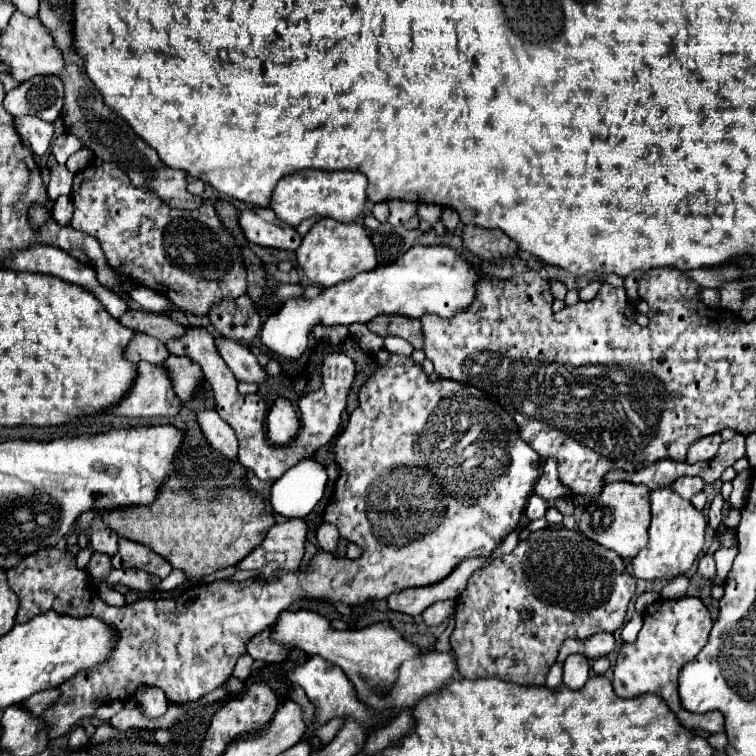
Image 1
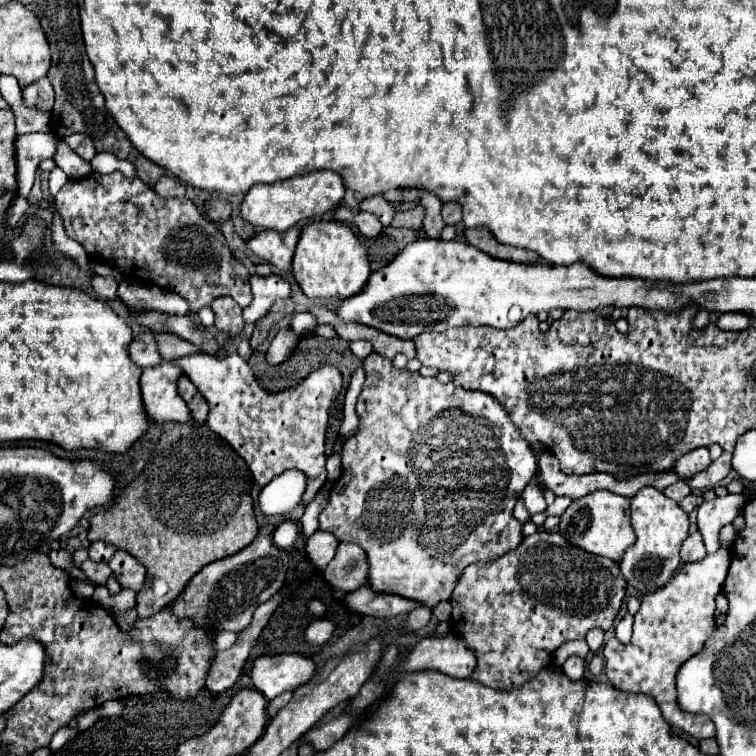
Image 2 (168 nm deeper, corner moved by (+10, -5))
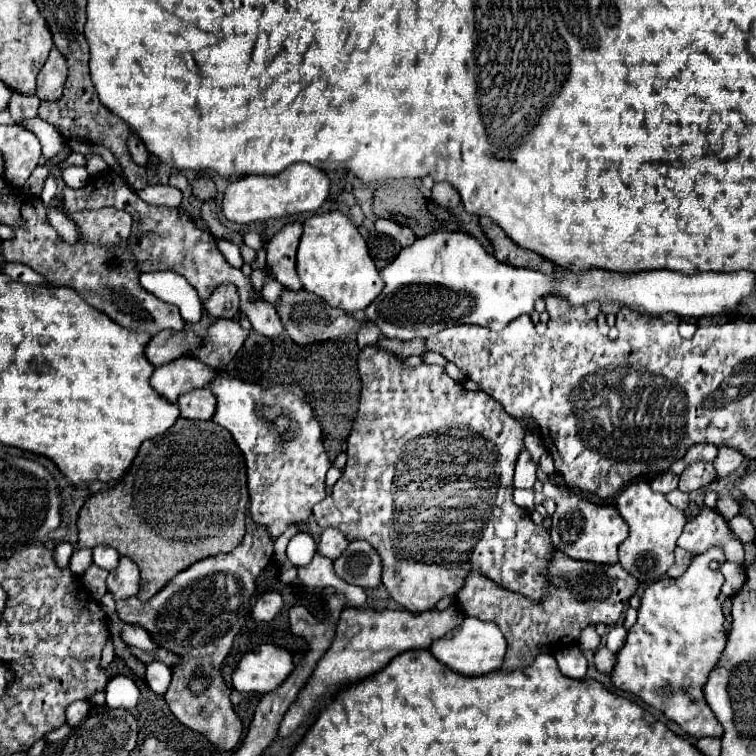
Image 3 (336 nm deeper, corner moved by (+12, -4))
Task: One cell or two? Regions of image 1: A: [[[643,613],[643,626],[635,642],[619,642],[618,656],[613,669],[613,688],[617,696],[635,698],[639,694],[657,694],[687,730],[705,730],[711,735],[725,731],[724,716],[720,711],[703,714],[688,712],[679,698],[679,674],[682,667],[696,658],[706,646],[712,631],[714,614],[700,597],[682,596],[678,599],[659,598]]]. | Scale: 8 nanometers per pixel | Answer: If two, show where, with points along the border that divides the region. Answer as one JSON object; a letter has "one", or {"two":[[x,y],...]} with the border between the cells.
{"A":"one"}

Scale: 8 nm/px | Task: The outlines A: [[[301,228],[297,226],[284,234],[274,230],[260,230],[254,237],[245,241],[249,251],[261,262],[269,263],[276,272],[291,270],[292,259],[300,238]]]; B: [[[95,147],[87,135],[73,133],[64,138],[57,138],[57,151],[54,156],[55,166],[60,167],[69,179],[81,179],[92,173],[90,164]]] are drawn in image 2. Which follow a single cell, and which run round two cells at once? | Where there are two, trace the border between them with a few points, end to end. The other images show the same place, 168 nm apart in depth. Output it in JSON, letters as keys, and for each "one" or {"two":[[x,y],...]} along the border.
{"A":"one","B":{"two":[[63,138],[62,140],[70,149],[89,161]]}}

